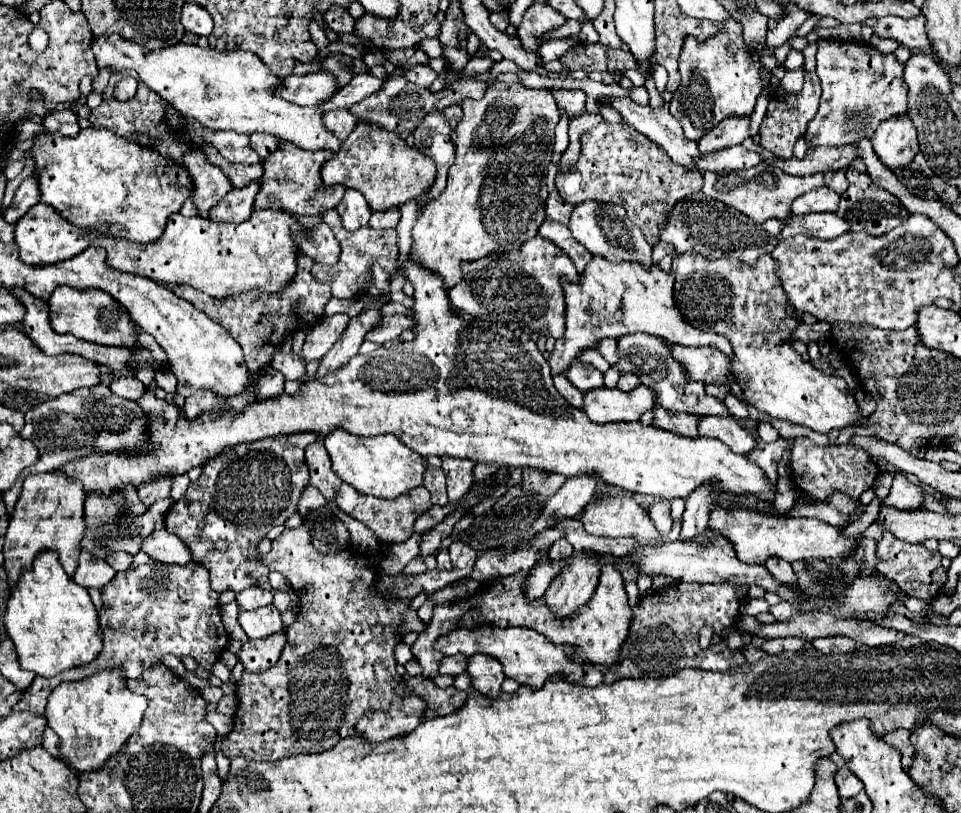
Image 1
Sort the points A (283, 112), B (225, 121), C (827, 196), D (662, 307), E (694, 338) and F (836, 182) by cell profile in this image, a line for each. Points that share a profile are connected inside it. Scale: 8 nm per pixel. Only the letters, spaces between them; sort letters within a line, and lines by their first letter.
A B
C
D E
F

